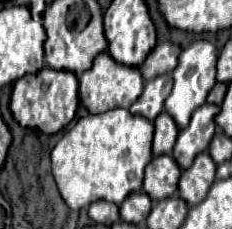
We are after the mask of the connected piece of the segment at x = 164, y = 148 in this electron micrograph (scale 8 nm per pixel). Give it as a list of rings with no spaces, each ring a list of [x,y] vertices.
[[[161,113],[155,119],[155,137],[153,137],[153,155],[165,155],[171,153],[175,141],[177,141],[179,127],[175,125],[173,117],[169,113]]]

